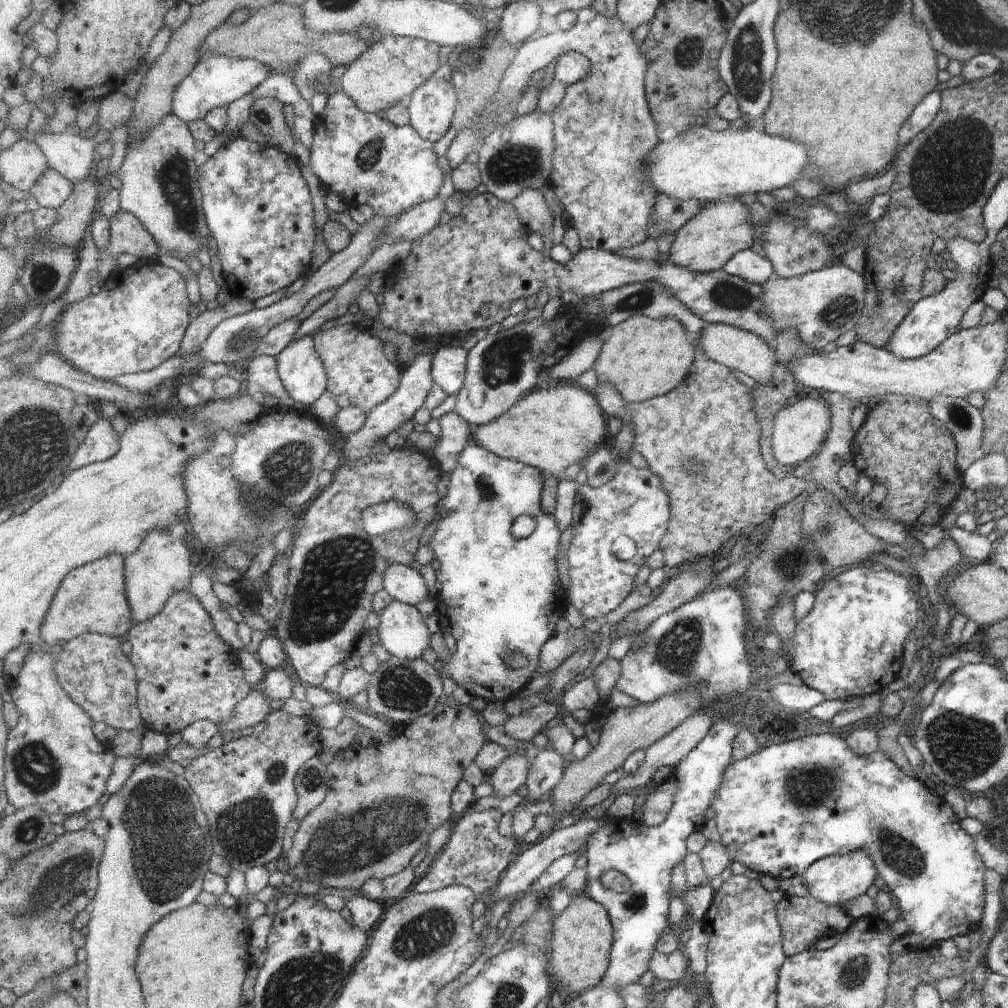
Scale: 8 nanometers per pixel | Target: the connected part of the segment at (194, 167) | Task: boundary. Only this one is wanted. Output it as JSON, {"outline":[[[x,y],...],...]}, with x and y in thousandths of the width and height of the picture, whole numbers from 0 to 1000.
{"outline":[[[171,113],[161,124],[144,132],[141,138],[127,145],[127,154],[117,172],[122,181],[119,188],[121,208],[138,214],[158,240],[163,252],[175,254],[180,258],[187,254],[196,254],[198,246],[202,242],[206,245],[206,240],[211,236],[203,211],[197,165],[194,163],[194,153],[196,153],[194,138],[188,124],[177,114]]]}

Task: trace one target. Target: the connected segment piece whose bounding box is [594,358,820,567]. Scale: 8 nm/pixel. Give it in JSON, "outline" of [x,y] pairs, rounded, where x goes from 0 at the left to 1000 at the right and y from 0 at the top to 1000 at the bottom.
{"outline":[[[705,355],[690,357],[685,373],[675,385],[638,400],[624,400],[608,380],[594,380],[589,389],[603,413],[611,413],[619,421],[628,422],[631,430],[630,446],[642,455],[643,462],[657,474],[665,489],[667,516],[656,540],[665,563],[688,558],[694,552],[704,554],[734,526],[746,526],[758,520],[772,503],[792,494],[798,487],[806,489],[813,485],[813,480],[806,475],[771,475],[758,462],[759,456],[754,452],[753,415],[749,409],[746,386],[734,379],[725,366]]]}

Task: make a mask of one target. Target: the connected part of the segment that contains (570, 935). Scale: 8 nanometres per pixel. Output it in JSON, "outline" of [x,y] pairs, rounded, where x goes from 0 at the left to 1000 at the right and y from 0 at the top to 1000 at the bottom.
{"outline":[[[583,885],[568,887],[567,892],[564,900],[554,907],[546,944],[548,972],[562,991],[591,980],[603,968],[611,933],[607,909],[599,897],[589,893]]]}

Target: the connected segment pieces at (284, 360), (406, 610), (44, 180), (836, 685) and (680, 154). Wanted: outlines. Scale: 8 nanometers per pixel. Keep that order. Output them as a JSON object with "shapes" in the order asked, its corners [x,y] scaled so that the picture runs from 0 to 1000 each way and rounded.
{"shapes":[[[[311,332],[292,338],[277,354],[277,370],[286,389],[297,399],[297,406],[306,407],[326,387],[327,374],[319,352],[313,347]]],[[[391,595],[378,610],[378,640],[389,651],[414,655],[429,641],[429,627],[413,601]]],[[[50,166],[34,183],[29,193],[40,205],[61,207],[72,191],[73,183],[63,175],[56,166]]],[[[855,563],[843,563],[821,577],[816,577],[809,588],[809,597],[806,605],[796,615],[790,617],[789,626],[787,627],[787,654],[785,655],[784,664],[794,671],[798,680],[805,684],[811,685],[817,688],[821,695],[831,693],[842,693],[847,691],[858,691],[861,688],[869,688],[873,687],[883,677],[892,673],[892,667],[896,662],[897,635],[904,625],[907,625],[909,617],[911,617],[912,593],[915,589],[907,589],[901,581],[902,573],[893,568],[889,568],[883,564],[876,563]]],[[[696,126],[674,132],[666,140],[656,140],[642,159],[642,163],[646,165],[646,172],[642,173],[642,177],[646,178],[646,183],[655,193],[680,199],[690,197],[709,201],[714,194],[764,191],[771,187],[783,185],[787,179],[794,177],[800,162],[801,147],[796,142],[764,135],[750,127],[706,130],[702,126]]]]}

